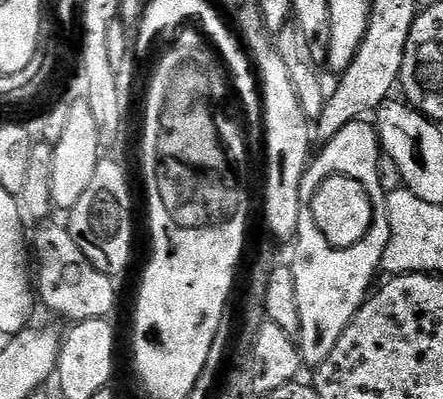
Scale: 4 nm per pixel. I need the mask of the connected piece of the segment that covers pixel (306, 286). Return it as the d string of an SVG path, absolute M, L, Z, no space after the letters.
M367 121L347 123L345 129L341 129L341 133L328 140L324 147L327 147L323 151L324 172L347 175L363 183L374 207L374 223L367 238L351 248L327 249L324 255L311 255L304 261L303 267L294 268L299 306L297 339L301 344L301 359L304 364L315 363L314 365L322 365L331 356L331 351L342 337L343 331L368 298L372 290L371 278L375 271L377 273L380 270L382 255L390 241L388 192L379 179L381 144L378 131Z

